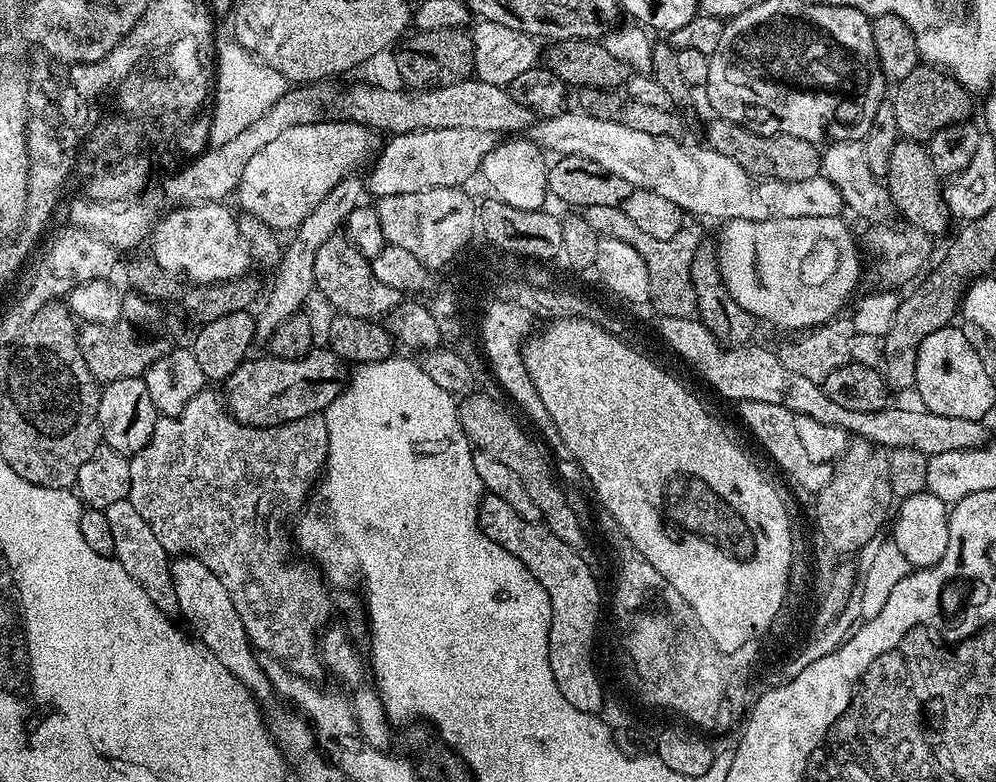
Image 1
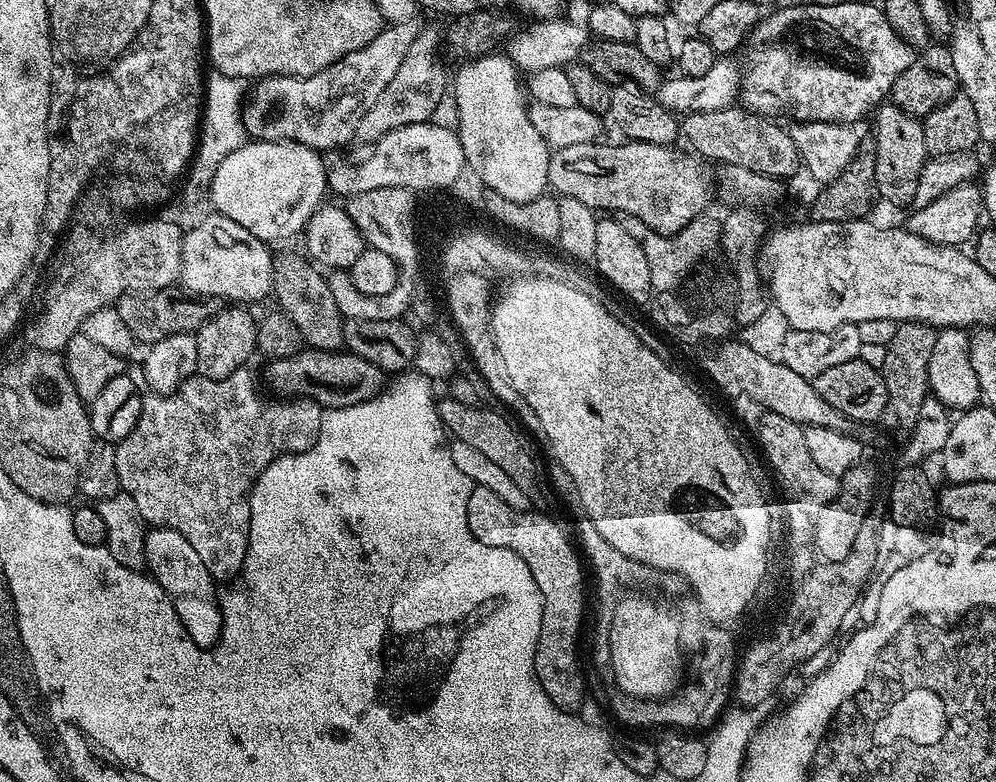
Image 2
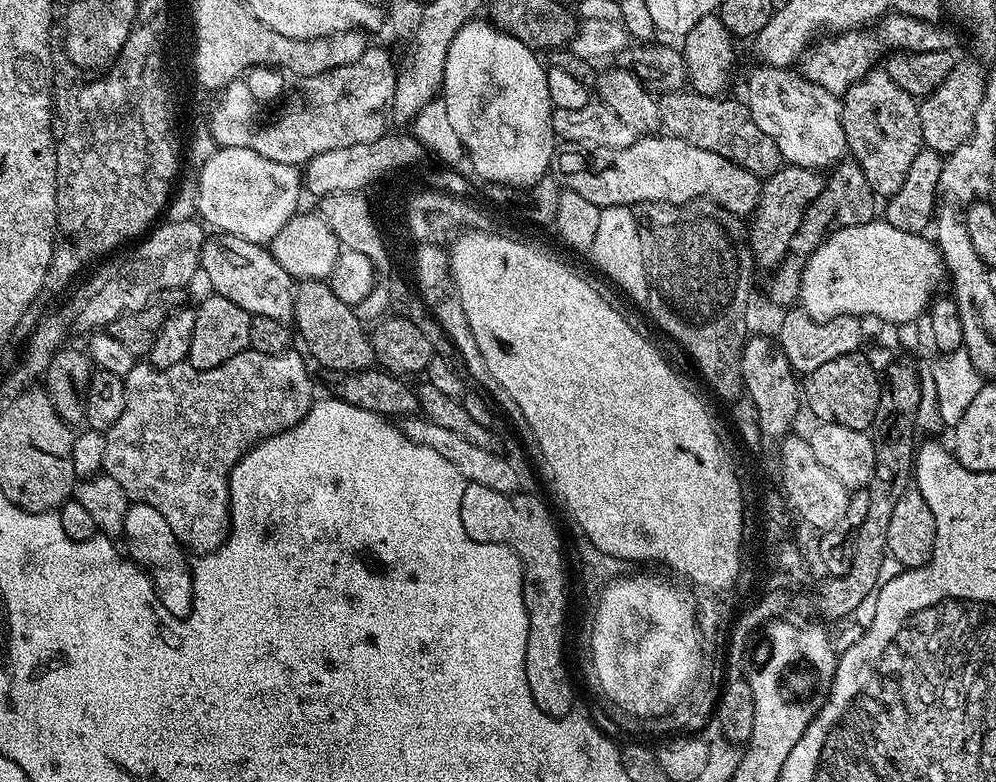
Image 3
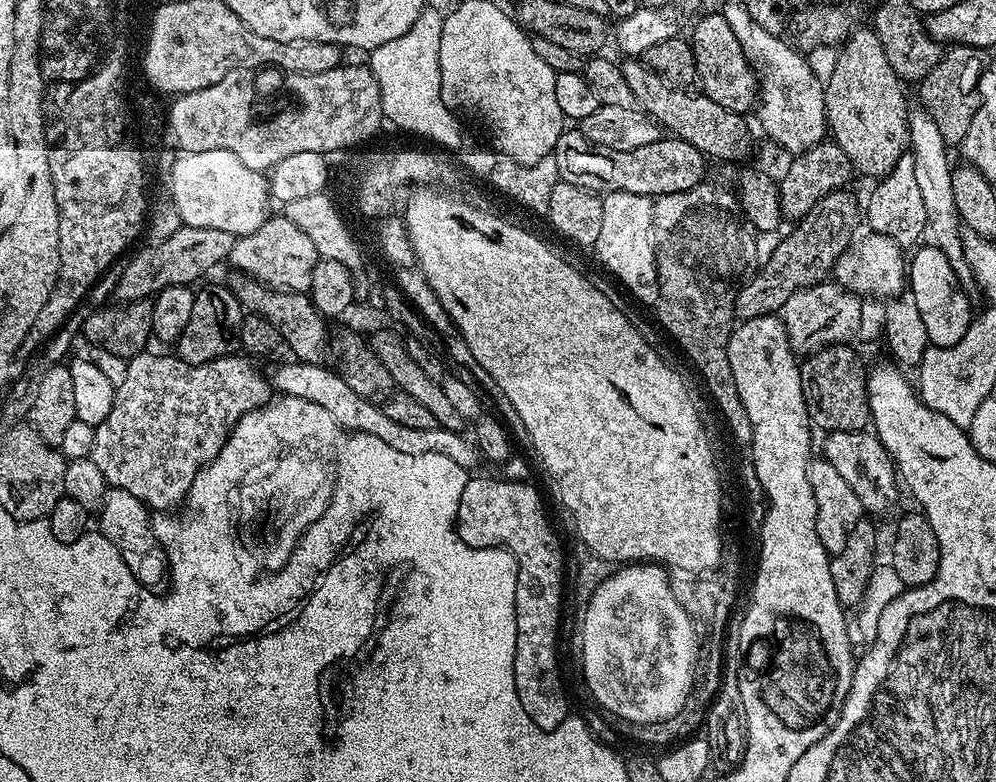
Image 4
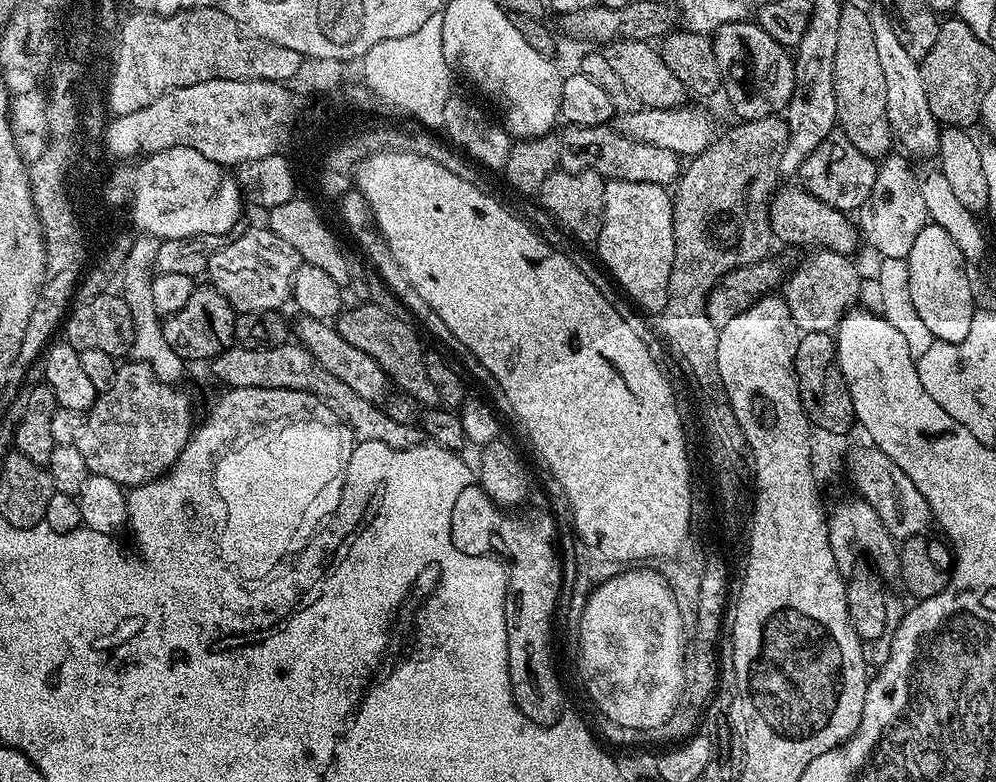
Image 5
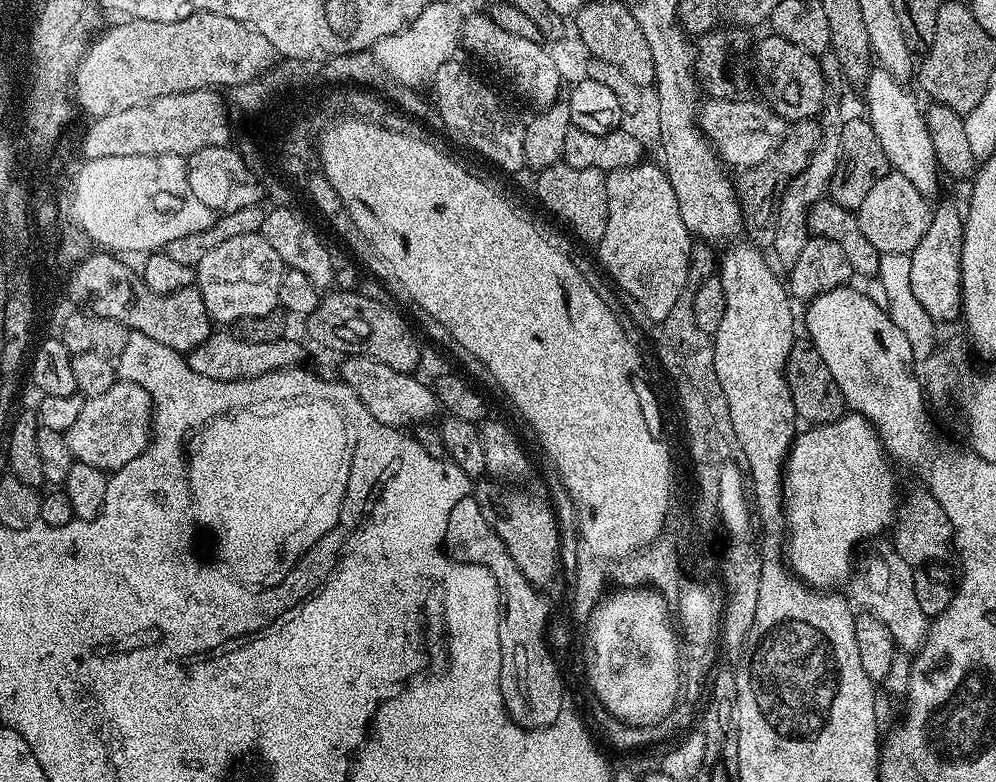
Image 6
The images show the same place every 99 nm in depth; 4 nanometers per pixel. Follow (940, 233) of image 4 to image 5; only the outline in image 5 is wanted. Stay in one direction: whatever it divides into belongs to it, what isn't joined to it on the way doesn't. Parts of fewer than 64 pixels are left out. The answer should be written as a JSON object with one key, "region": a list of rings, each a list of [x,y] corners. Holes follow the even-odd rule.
{"region":[[[883,7],[871,9],[874,26],[874,46],[878,50],[878,62],[882,66],[882,74],[886,77],[886,110],[888,121],[892,124],[895,139],[907,153],[917,152],[920,156],[935,157],[940,150],[941,124],[930,114],[930,102],[926,98],[926,86],[920,73],[917,57],[902,46],[896,28],[892,25],[892,17]]]}

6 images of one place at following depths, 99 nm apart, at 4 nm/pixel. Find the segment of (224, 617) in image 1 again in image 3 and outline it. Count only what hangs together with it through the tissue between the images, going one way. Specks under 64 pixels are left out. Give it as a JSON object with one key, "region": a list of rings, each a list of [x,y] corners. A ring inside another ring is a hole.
{"region":[[[129,503],[124,518],[122,540],[127,555],[152,579],[152,586],[162,606],[166,606],[170,614],[181,618],[187,616],[192,603],[192,570],[189,557],[184,557],[186,555],[184,545],[174,534],[174,530],[170,530],[170,522],[166,522],[166,518],[162,518],[162,514],[154,510],[154,506]]]}

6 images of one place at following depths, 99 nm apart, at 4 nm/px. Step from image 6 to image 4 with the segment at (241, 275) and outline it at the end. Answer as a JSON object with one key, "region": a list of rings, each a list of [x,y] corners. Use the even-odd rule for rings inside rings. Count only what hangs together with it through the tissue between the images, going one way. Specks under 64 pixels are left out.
{"region":[[[272,214],[262,226],[258,226],[258,230],[237,239],[232,248],[230,264],[240,271],[237,273],[270,288],[304,294],[310,286],[317,259],[314,242],[310,242],[310,238],[306,238],[298,226],[294,226],[294,222],[287,220],[283,214]]]}

